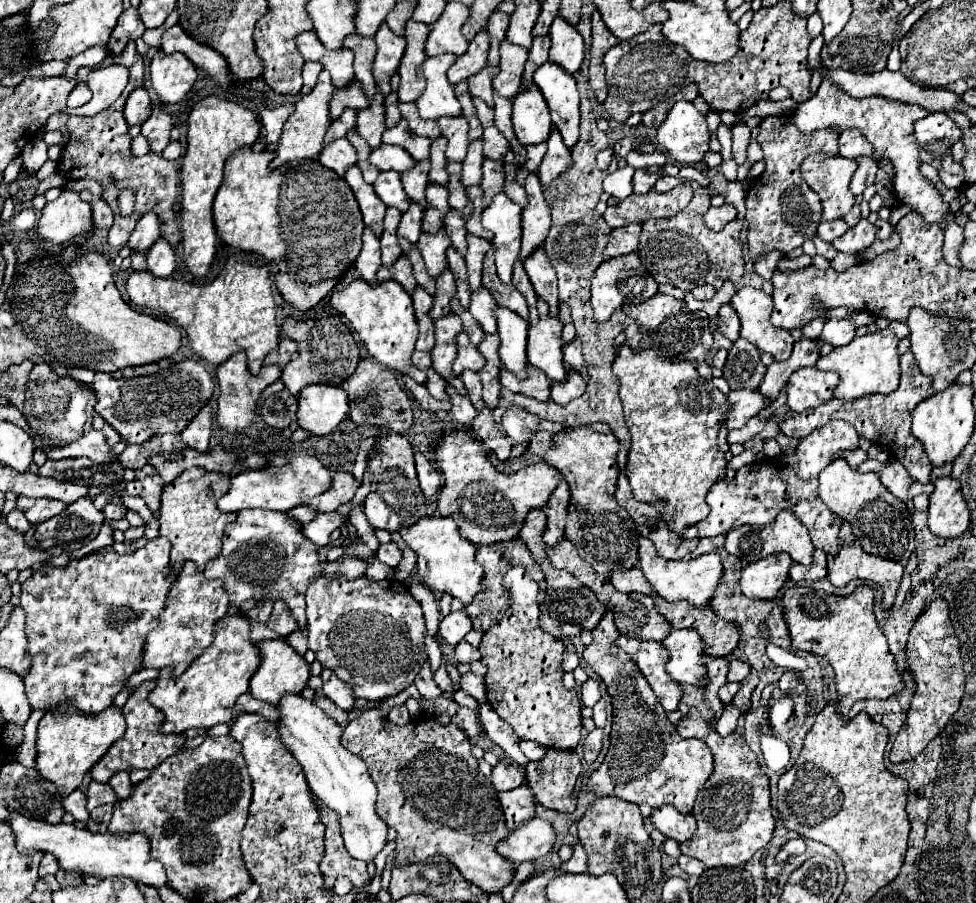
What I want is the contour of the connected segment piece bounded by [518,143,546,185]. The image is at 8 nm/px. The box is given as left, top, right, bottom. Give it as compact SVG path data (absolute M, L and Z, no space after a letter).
M542 143L542 145L532 145L532 147L528 147L526 151L528 151L528 155L526 155L526 165L518 171L518 183L520 183L520 185L524 185L524 181L526 181L526 177L528 177L530 173L536 173L536 171L538 171L538 167L540 167L544 155L546 155L546 143Z

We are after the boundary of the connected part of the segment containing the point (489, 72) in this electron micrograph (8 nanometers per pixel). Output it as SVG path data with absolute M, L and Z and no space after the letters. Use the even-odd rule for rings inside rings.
M486 65L478 75L474 75L474 79L468 79L468 87L470 87L472 97L480 97L490 107L494 107L494 99L492 99L492 95L494 95L492 79L496 77L496 71L498 71L498 67Z

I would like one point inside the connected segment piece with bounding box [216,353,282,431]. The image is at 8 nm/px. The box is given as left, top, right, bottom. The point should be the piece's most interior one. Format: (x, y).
(239, 390)

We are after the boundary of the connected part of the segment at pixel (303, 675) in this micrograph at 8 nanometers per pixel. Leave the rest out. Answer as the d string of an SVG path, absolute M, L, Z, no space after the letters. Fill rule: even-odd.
M284 639L260 641L258 647L260 647L260 653L264 657L262 657L260 669L254 673L254 677L250 681L250 695L254 699L260 699L260 701L266 701L266 703L272 703L272 705L280 703L280 699L286 693L298 695L310 679L310 665L306 663L306 659L302 655L298 655Z

